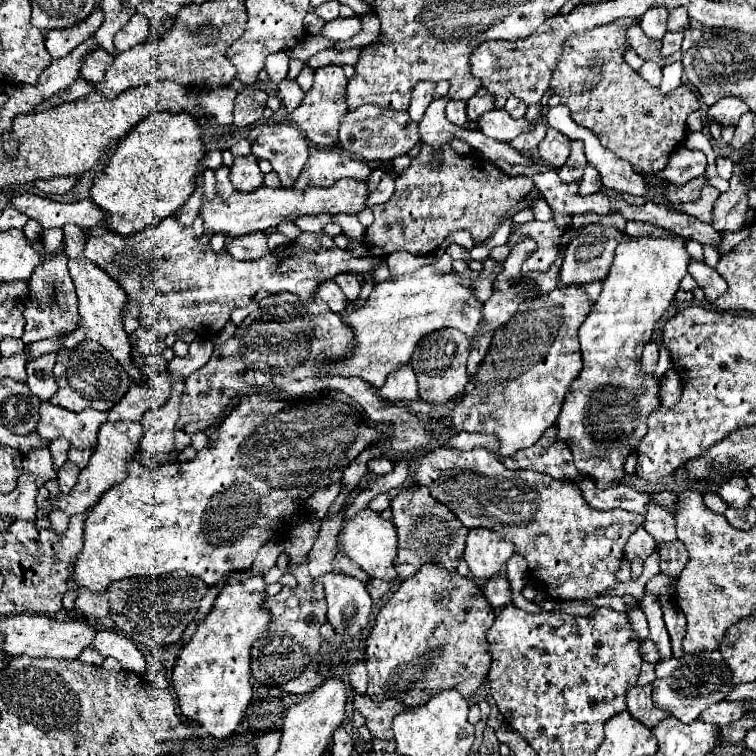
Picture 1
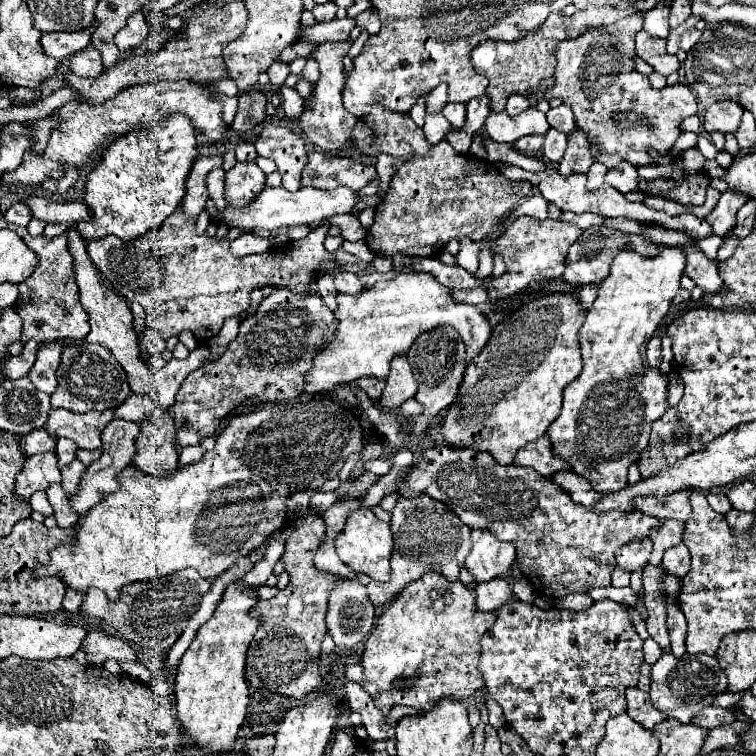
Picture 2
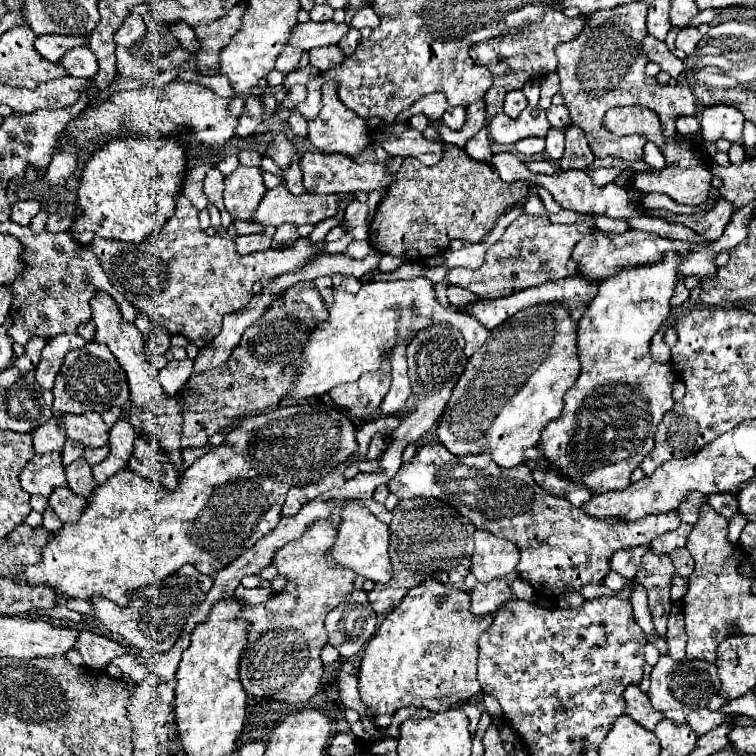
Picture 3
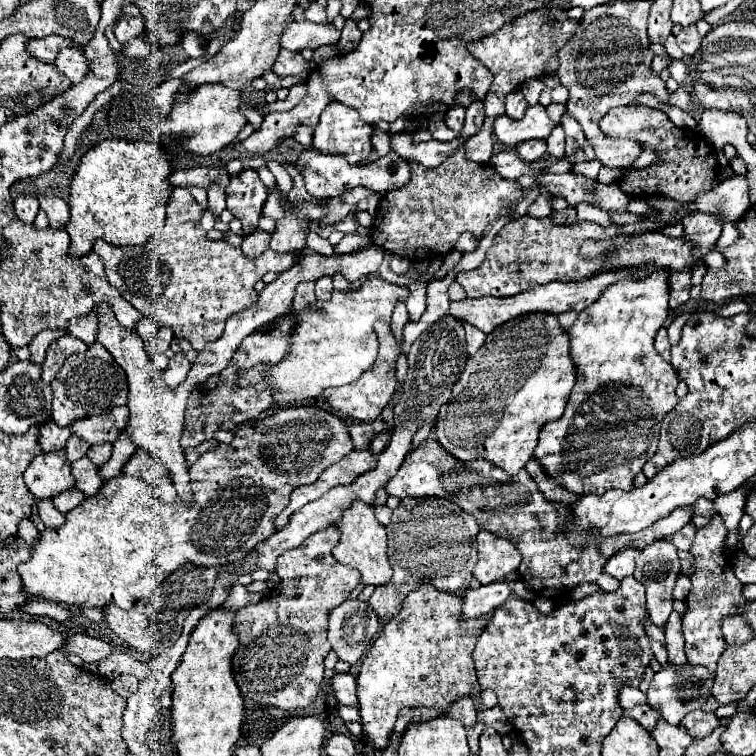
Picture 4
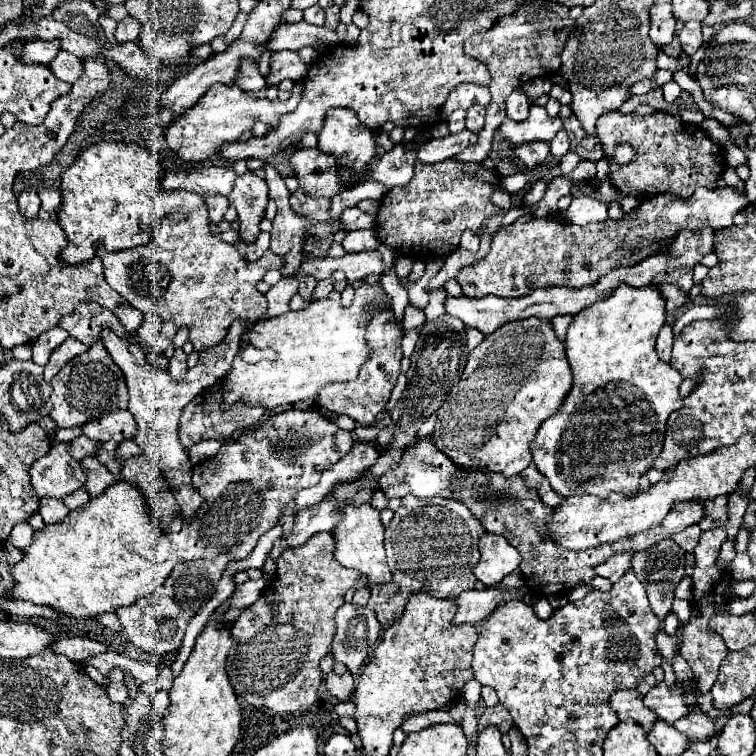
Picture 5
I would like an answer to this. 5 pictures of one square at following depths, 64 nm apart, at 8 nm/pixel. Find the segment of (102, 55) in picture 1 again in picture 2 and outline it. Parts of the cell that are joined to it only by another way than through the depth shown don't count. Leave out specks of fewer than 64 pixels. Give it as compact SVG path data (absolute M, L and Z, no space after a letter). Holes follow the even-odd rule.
M88 44L84 50L76 52L70 60L72 60L72 72L76 76L98 78L102 74L102 70L104 70L102 56L100 56L100 52L92 44Z

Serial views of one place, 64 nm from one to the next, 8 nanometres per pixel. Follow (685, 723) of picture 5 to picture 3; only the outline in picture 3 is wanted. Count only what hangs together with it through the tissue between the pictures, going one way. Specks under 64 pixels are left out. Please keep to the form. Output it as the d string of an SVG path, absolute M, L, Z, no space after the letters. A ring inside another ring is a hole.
M702 708L698 712L690 712L690 716L686 718L688 726L694 728L694 732L698 732L698 736L706 734L708 730L716 728L716 726L722 726L726 722L726 714L720 712L720 710L708 710L708 708Z

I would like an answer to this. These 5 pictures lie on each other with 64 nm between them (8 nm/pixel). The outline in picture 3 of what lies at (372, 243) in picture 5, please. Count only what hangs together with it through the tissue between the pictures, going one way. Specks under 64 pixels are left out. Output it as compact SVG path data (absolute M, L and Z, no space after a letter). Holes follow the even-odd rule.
M344 234L340 240L336 240L336 242L326 242L326 252L328 254L342 254L342 252L346 252L346 248L348 248L348 244L352 242L354 238L350 236L350 234Z

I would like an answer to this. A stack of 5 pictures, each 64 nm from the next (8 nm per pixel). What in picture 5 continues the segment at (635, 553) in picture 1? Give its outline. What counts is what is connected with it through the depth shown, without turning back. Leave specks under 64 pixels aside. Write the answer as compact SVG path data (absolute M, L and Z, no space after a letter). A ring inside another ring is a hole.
M618 552L610 560L598 564L596 574L604 576L604 578L608 578L612 582L618 582L626 574L626 570L632 568L632 556L634 556L634 552Z

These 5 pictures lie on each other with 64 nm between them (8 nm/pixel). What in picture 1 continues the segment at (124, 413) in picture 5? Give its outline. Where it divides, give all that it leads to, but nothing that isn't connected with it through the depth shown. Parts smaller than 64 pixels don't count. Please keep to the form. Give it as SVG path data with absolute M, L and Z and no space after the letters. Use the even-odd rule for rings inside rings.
M44 400L40 404L40 420L36 424L36 434L44 442L64 438L74 448L84 450L96 444L96 432L104 420L106 420L106 412L98 412L90 408L82 412L70 412Z

